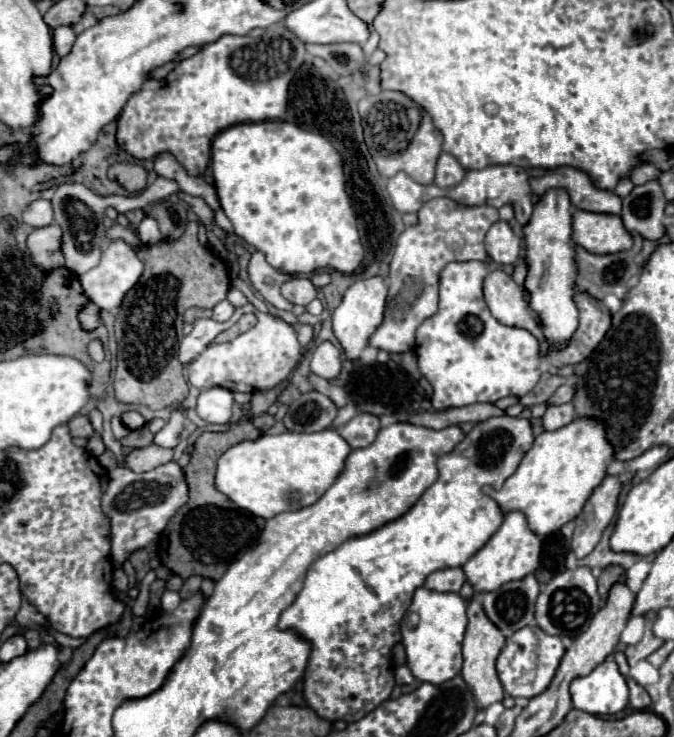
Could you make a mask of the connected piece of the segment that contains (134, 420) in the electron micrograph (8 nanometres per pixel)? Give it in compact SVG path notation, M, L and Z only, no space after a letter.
M125 411L125 413L121 415L121 421L123 421L123 425L129 427L129 429L141 429L141 427L147 423L147 419L145 419L141 413L137 413L137 411Z

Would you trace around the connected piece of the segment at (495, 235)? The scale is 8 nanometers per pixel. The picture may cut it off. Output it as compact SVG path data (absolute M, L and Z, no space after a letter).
M497 221L491 225L485 237L487 255L499 265L515 265L521 255L521 239L515 235L509 223Z

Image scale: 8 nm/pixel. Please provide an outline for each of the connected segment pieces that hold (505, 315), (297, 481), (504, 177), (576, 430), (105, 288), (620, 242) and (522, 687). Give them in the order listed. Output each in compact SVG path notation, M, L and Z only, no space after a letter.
M501 269L491 271L485 277L483 293L485 293L485 301L487 301L489 309L491 309L491 315L499 323L503 323L507 327L527 329L539 341L540 356L543 357L547 354L547 342L543 341L543 333L541 333L541 329L539 329L529 305L523 299L521 287L513 281L513 277L503 273Z
M335 429L319 433L291 433L281 435L263 433L253 441L241 441L229 447L217 461L215 489L227 495L235 505L271 519L283 511L299 511L313 505L335 481L345 465L351 447Z
M491 165L479 171L467 171L465 179L457 187L449 189L449 197L463 205L493 205L497 209L503 205L511 205L519 225L525 225L529 221L533 209L529 173L523 167L515 167L515 165Z
M577 417L557 431L543 431L535 437L533 447L521 459L517 471L493 497L505 513L515 509L523 511L531 531L547 537L581 513L591 493L607 477L607 467L613 459L613 445L607 441L605 421Z
M115 239L115 241L111 241L111 245L107 247L107 251L103 253L101 263L95 269L91 269L85 275L81 275L79 283L83 287L83 293L91 301L95 301L101 309L117 313L119 311L119 301L123 299L123 293L127 293L127 289L131 289L131 285L135 285L135 281L139 279L141 271L143 271L143 263L135 255L133 247L129 247L121 239Z
M581 209L573 213L573 241L589 253L619 253L633 245L619 215Z
M523 627L507 637L507 643L497 659L497 673L503 683L503 689L511 697L535 697L545 691L559 667L559 661L565 653L561 637L549 635L539 627Z

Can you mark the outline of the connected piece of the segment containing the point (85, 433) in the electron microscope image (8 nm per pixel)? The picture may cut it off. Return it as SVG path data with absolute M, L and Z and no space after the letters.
M73 417L73 419L69 421L69 429L71 429L71 435L73 435L73 437L85 437L85 439L87 439L87 437L91 437L91 433L93 433L87 417Z

